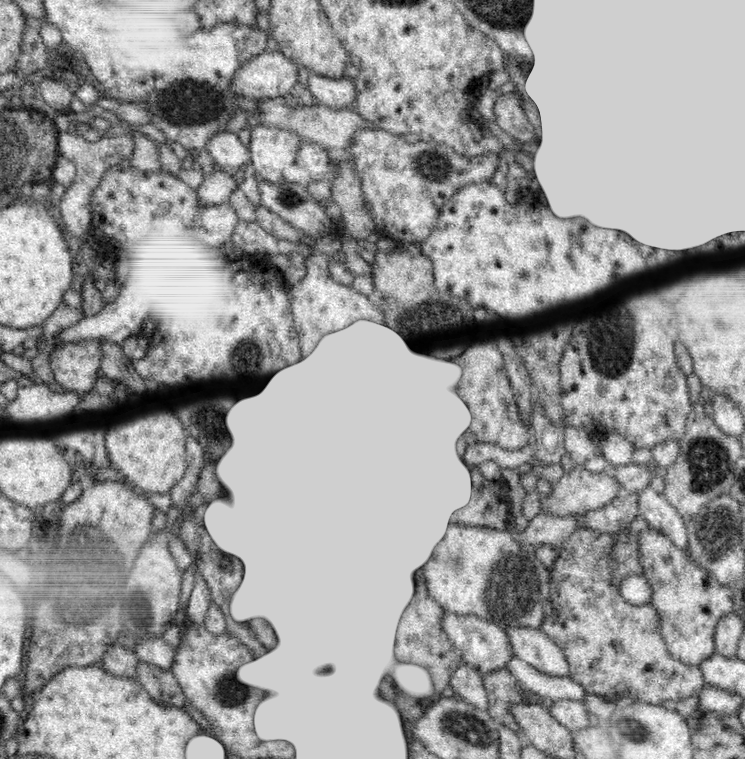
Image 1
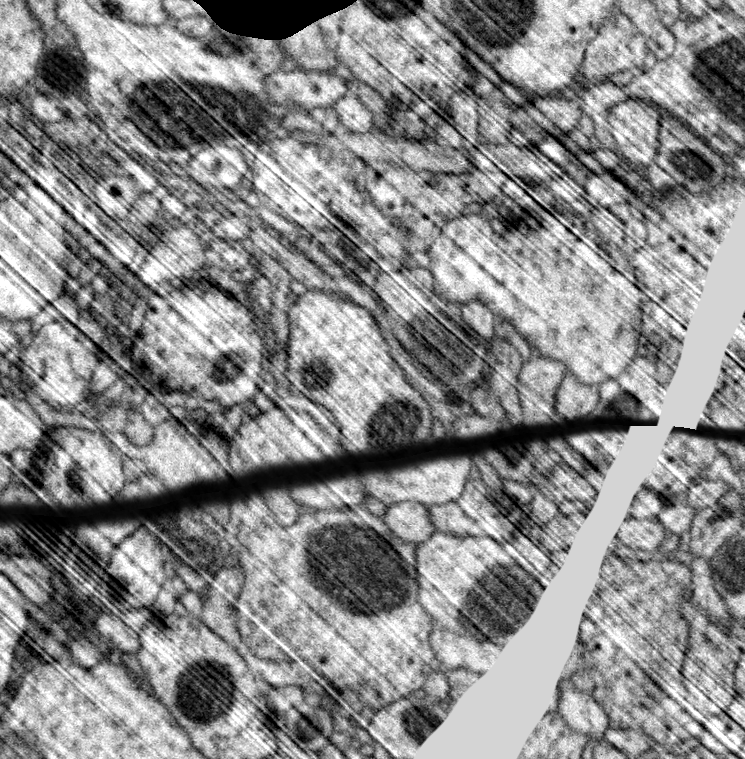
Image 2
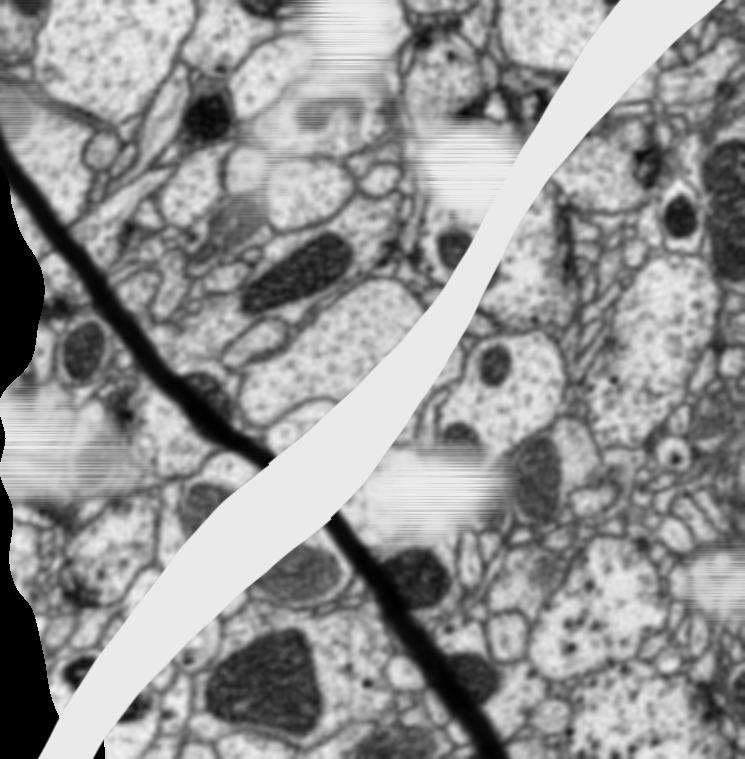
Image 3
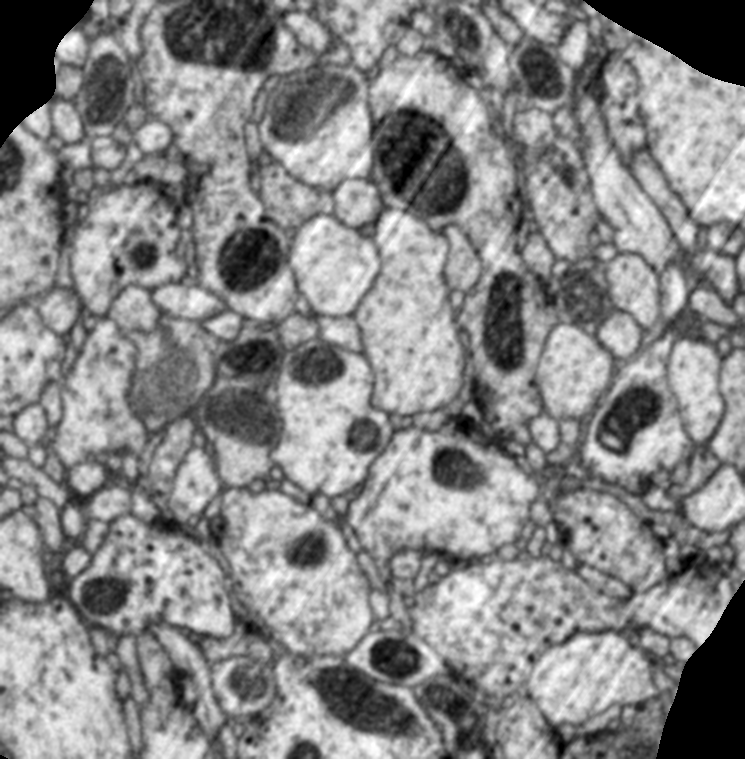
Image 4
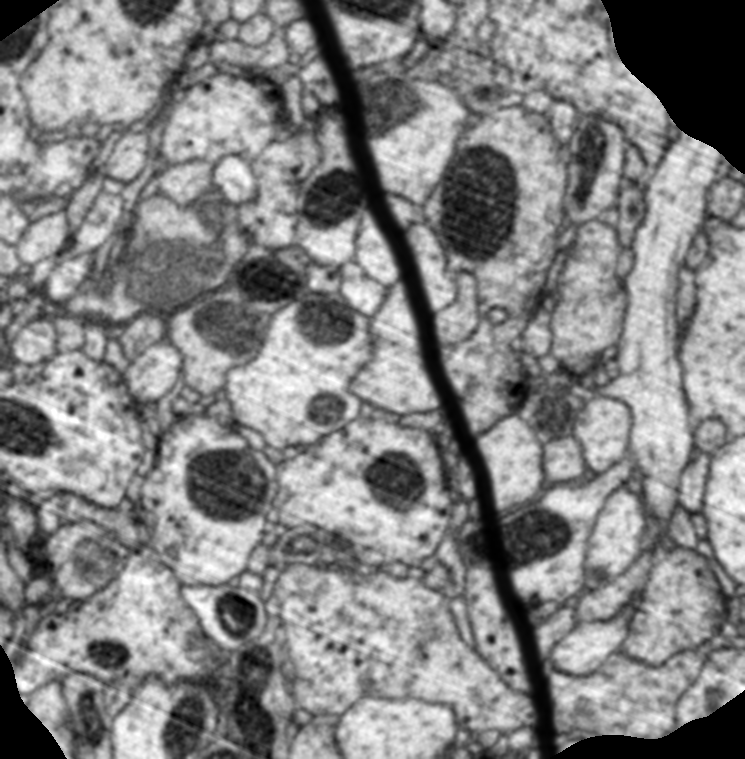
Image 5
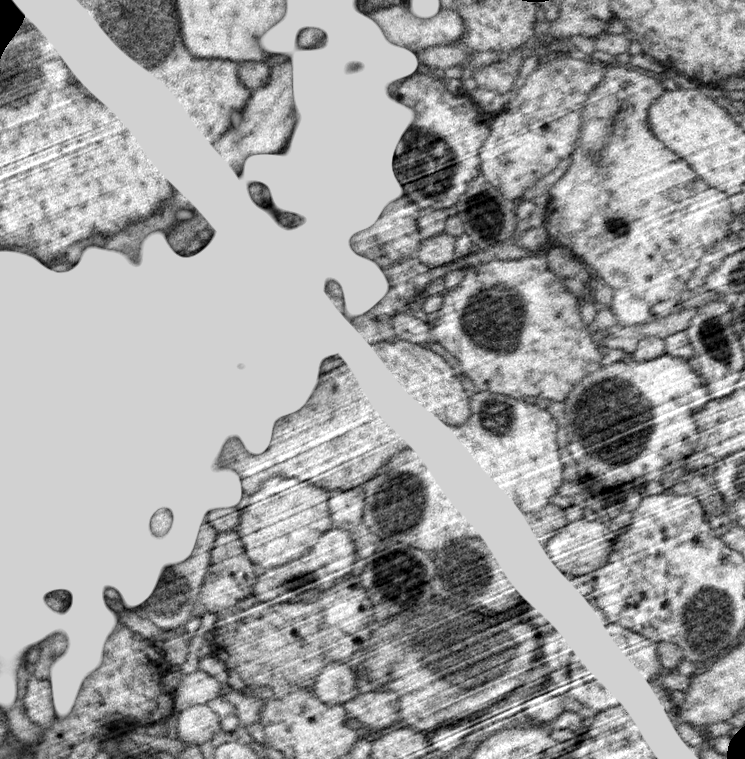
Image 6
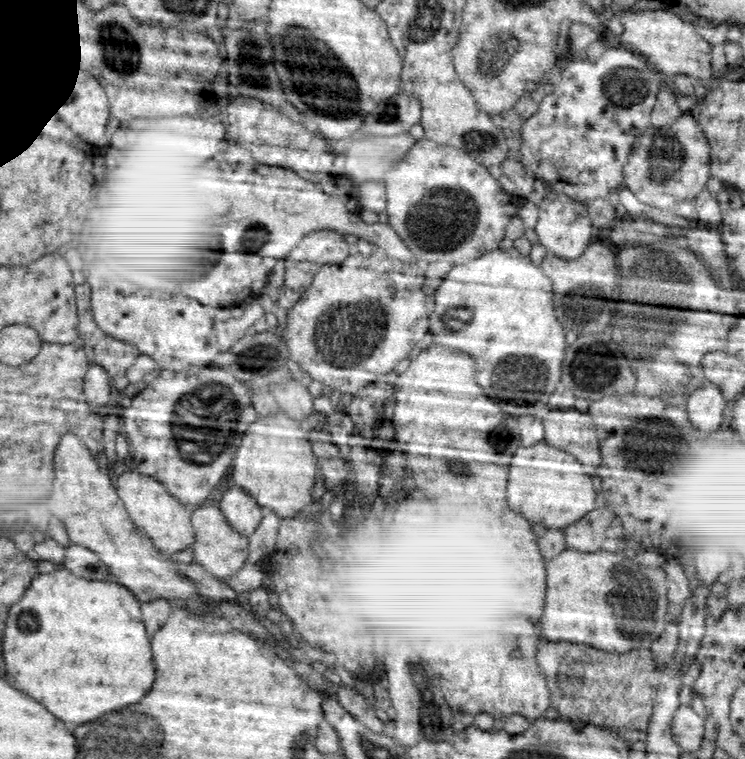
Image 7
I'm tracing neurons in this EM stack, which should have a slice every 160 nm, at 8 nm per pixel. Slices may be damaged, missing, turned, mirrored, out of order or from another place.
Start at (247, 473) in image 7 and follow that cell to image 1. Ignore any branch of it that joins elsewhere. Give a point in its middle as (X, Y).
(146, 442)

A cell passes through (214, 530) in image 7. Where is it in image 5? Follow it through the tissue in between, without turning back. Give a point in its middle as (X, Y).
(604, 426)

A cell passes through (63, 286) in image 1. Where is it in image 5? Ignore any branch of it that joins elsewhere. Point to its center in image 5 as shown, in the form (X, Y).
(388, 733)

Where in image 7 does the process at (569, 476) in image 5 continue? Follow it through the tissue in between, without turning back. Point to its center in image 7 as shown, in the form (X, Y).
(242, 512)

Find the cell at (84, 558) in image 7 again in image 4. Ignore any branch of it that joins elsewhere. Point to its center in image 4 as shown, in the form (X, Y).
(719, 268)

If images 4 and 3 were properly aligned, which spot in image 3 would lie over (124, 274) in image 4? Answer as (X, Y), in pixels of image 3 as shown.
(485, 690)

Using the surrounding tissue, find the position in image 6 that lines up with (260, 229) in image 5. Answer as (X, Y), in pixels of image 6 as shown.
(367, 606)

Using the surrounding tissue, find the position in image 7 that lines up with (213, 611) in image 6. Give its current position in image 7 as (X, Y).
(629, 540)

